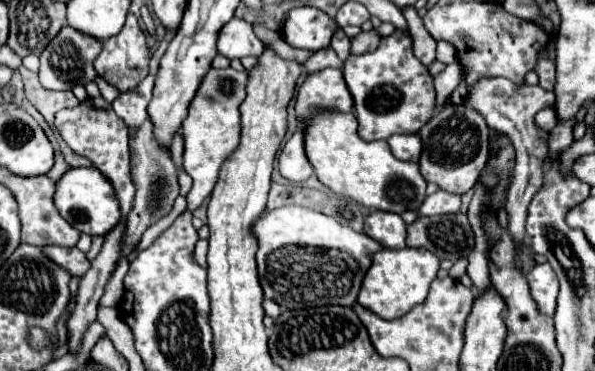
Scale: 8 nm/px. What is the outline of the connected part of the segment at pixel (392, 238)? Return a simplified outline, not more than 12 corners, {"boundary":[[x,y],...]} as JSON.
{"boundary":[[372,211],[364,233],[382,247],[404,249],[406,225],[398,213]]}

